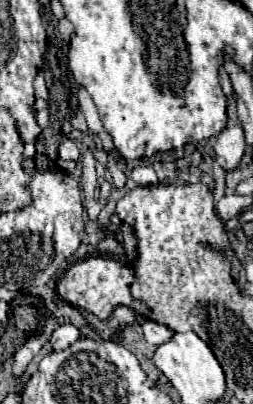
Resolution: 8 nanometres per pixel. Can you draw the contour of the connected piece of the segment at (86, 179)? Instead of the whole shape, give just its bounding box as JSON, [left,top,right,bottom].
[82,151,98,195]

